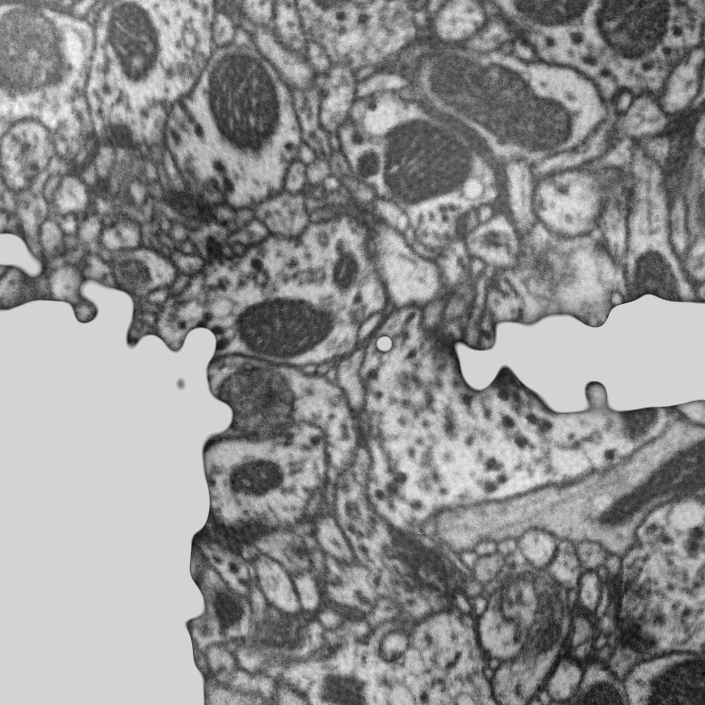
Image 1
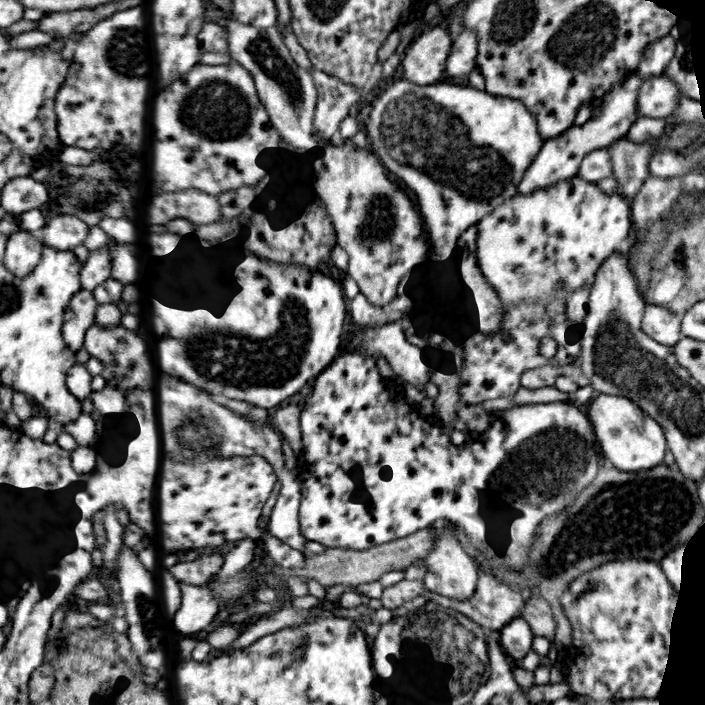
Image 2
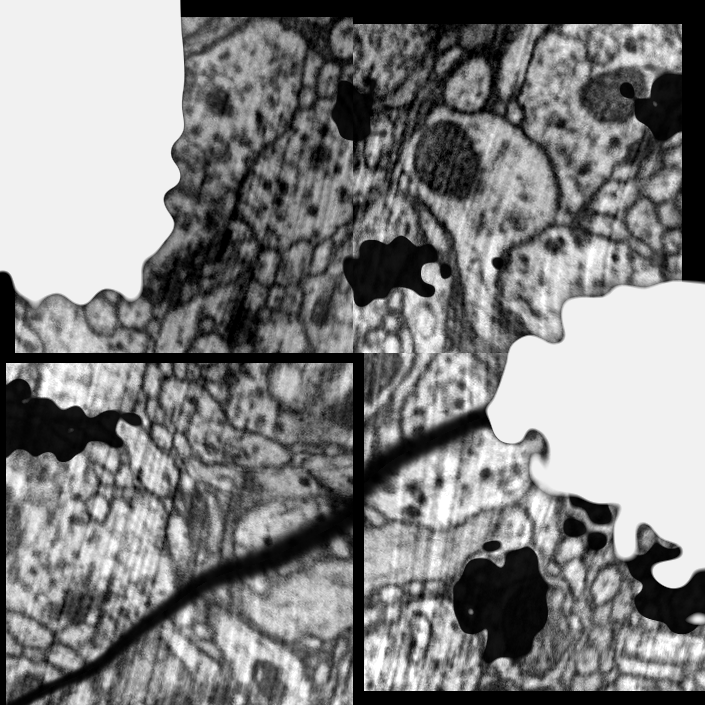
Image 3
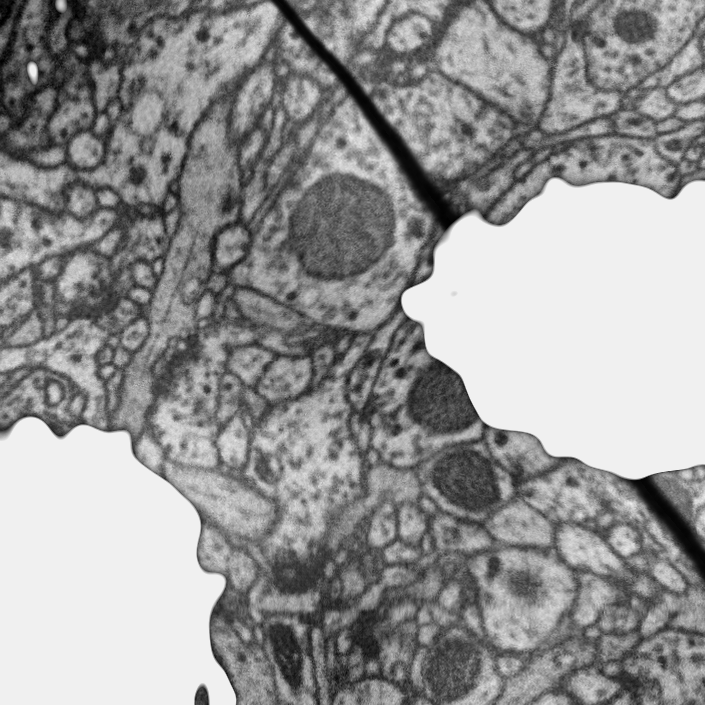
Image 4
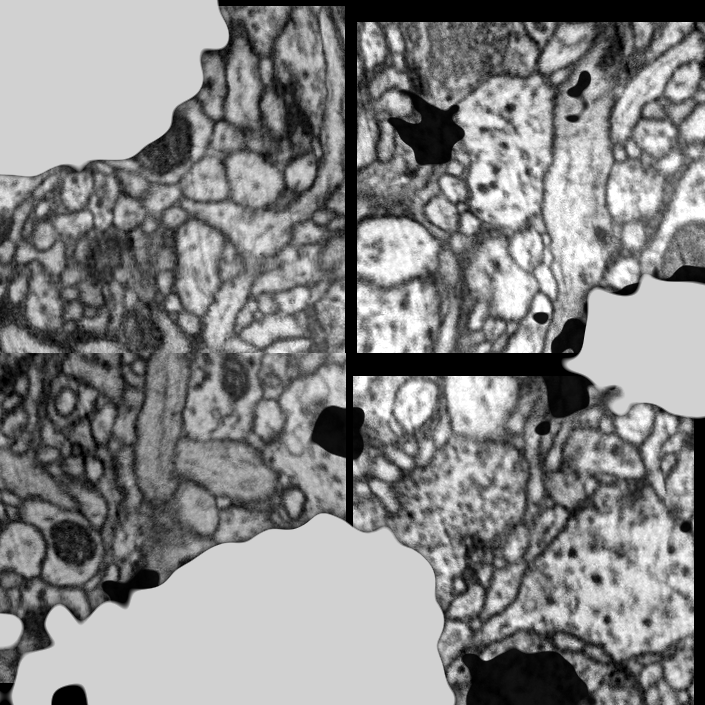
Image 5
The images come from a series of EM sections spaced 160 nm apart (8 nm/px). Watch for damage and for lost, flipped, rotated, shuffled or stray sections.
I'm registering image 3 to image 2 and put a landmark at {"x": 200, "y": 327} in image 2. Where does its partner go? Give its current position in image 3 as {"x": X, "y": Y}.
{"x": 293, "y": 390}

